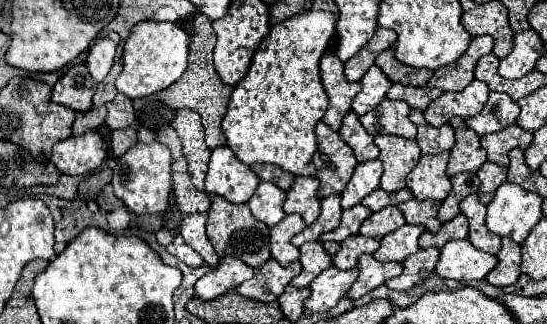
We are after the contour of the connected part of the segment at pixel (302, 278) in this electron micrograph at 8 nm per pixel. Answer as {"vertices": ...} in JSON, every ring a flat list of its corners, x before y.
{"vertices":[[314,241,314,243,304,243,300,247,300,263,302,263,302,273,290,281,290,285,296,287,308,287,318,273,322,273,326,267,332,267,332,257,324,251,324,247]]}

